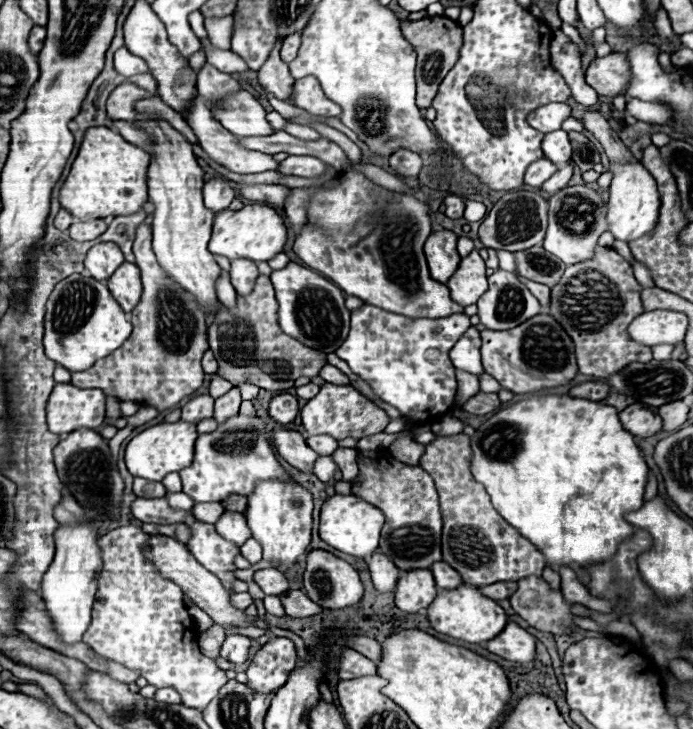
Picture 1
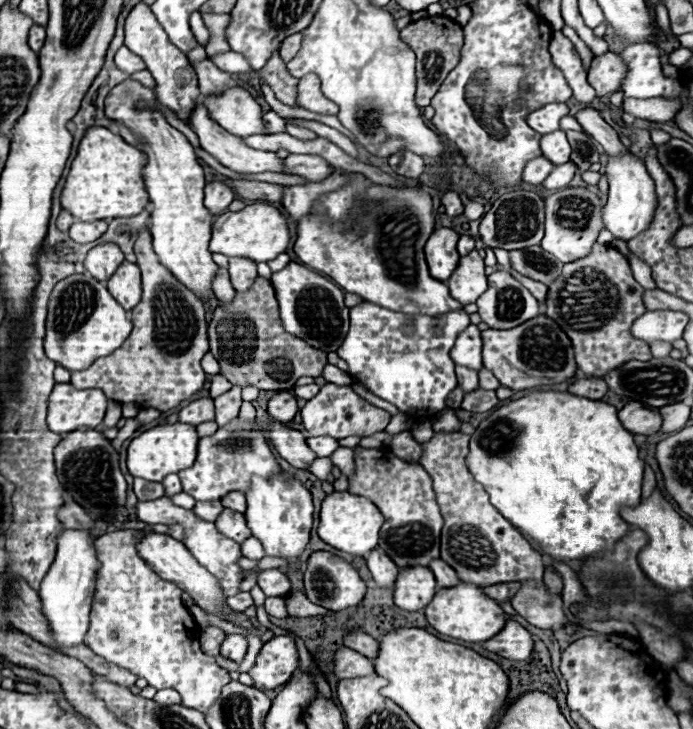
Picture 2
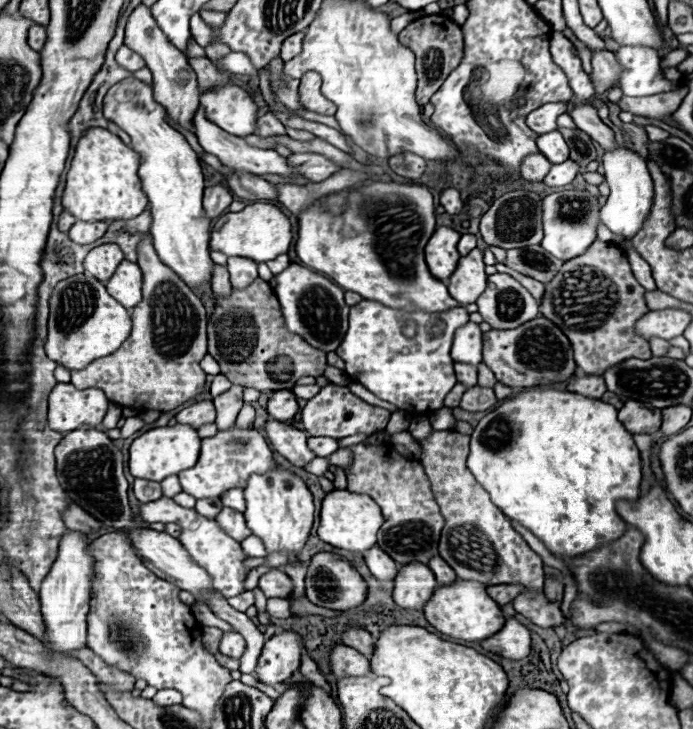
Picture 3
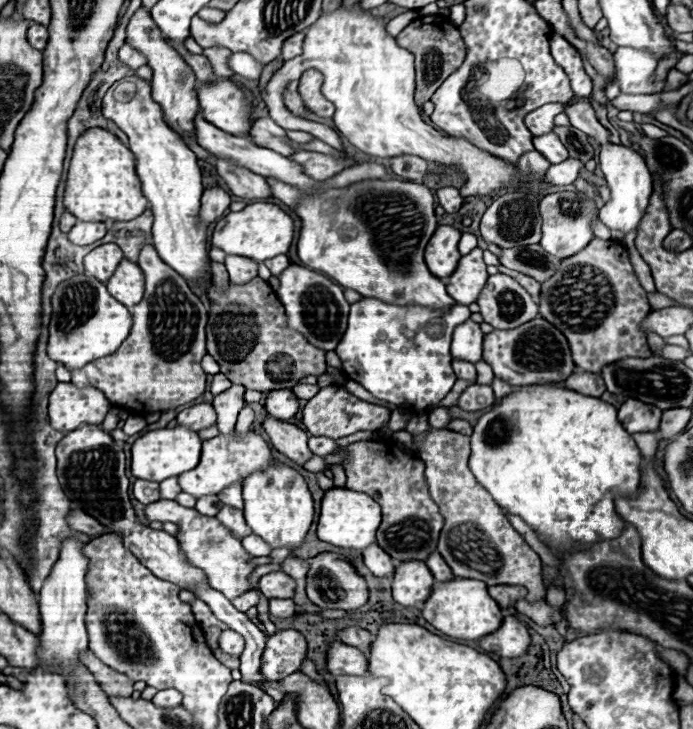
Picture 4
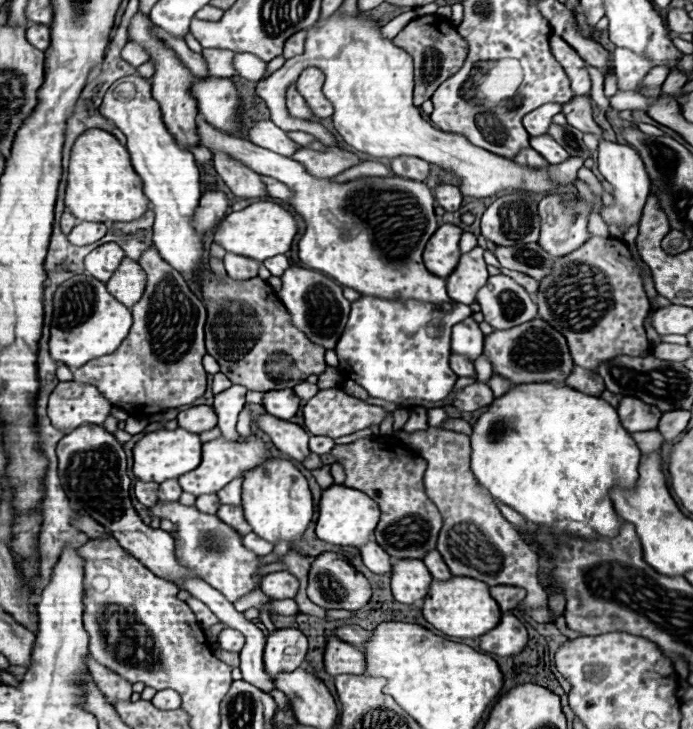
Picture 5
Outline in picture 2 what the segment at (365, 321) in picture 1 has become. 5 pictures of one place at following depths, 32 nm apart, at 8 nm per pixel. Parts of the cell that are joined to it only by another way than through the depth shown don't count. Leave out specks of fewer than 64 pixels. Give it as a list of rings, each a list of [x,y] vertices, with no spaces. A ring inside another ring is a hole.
[[[360,302],[350,308],[350,330],[336,350],[336,354],[346,360],[348,374],[362,382],[372,394],[394,404],[400,412],[416,414],[426,412],[428,416],[446,408],[448,394],[456,388],[454,362],[450,358],[450,350],[460,330],[470,324],[470,318],[464,310],[452,310],[452,314],[440,314],[440,318],[424,318],[424,314],[396,314],[394,310],[384,310],[372,302]]]

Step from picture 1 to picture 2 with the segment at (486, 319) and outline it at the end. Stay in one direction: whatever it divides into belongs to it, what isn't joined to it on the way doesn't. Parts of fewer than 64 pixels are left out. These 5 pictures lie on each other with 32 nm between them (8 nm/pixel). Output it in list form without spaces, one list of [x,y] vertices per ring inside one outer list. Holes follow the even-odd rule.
[[[508,272],[488,276],[488,290],[476,300],[478,314],[494,330],[510,330],[540,314],[538,300]]]

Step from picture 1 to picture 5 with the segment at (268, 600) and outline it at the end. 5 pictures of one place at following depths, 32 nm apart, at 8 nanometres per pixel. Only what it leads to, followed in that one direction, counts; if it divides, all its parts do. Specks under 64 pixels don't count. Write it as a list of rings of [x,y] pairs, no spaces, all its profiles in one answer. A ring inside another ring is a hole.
[[[274,600],[274,612],[282,616],[298,614],[298,604],[294,600]]]

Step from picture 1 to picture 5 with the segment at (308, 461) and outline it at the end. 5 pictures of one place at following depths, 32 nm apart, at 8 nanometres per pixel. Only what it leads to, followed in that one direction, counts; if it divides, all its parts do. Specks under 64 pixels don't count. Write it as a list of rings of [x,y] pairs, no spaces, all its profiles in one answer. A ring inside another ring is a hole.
[[[262,414],[256,418],[256,426],[268,434],[274,442],[274,446],[288,454],[292,460],[298,460],[302,462],[306,456],[308,456],[308,438],[310,434],[300,428],[298,424],[292,424],[292,422],[286,422],[286,420],[278,420],[270,414]]]

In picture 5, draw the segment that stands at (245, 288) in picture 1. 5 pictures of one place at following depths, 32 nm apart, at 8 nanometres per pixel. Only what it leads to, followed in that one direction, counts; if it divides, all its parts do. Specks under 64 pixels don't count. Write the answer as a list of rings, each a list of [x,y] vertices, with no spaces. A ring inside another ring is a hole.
[[[226,254],[224,266],[226,266],[226,272],[230,278],[248,280],[248,278],[258,276],[260,262],[252,262],[252,258],[240,258],[238,254]]]

